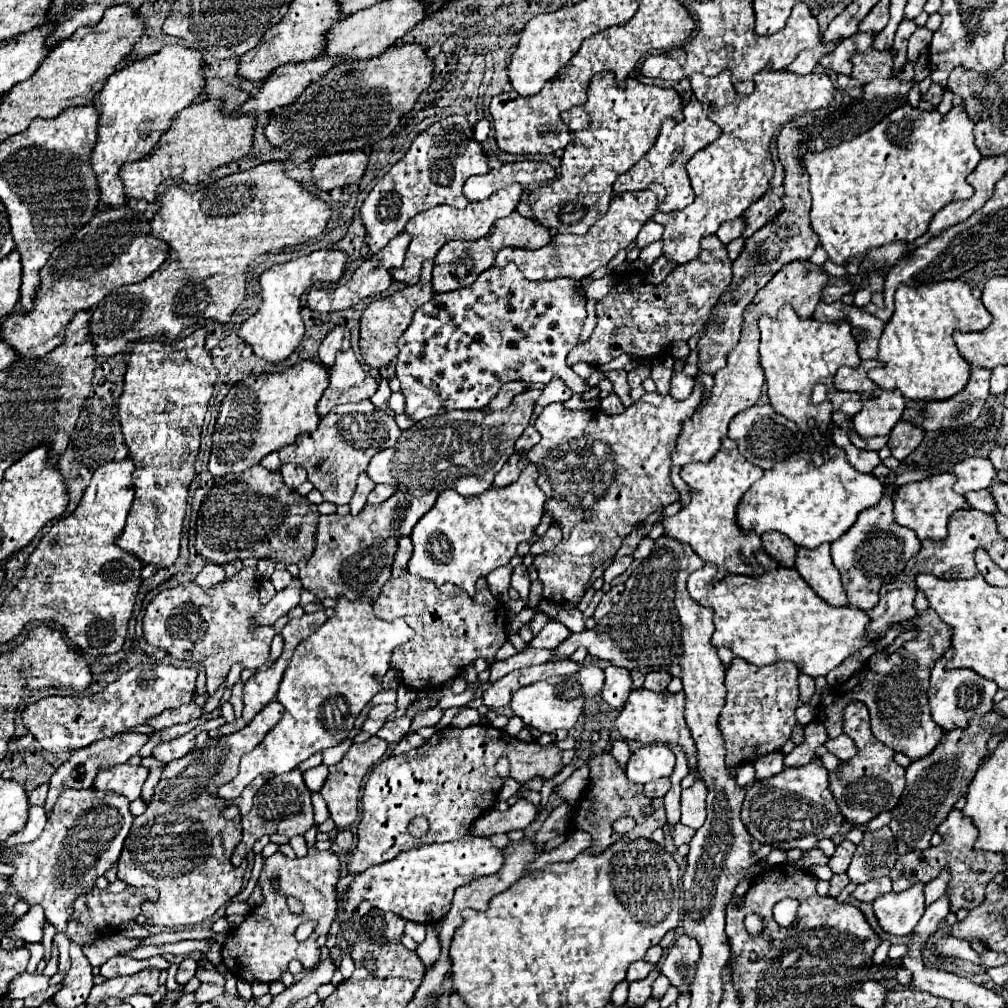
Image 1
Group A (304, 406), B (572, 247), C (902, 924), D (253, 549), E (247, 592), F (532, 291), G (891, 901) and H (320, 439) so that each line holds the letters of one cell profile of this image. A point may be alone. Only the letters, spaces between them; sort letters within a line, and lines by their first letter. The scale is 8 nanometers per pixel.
A
B
C G
D
E
F
H

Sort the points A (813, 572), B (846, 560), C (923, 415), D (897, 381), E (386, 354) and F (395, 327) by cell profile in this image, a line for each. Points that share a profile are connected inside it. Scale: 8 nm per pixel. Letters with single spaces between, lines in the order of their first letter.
A
B
C
D
E F

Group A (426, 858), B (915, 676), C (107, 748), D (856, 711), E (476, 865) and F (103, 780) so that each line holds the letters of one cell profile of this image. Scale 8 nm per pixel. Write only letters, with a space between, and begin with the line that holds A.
A E
B
C
D
F

